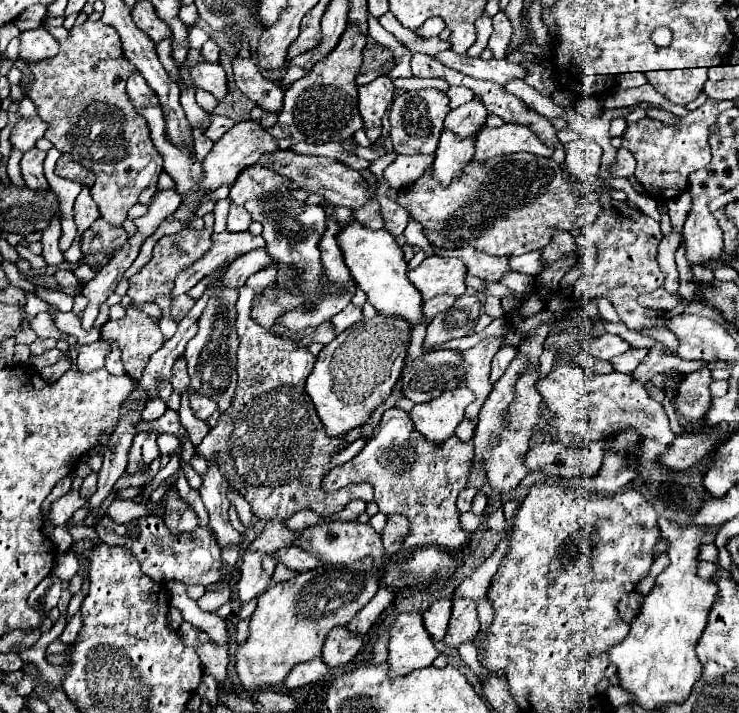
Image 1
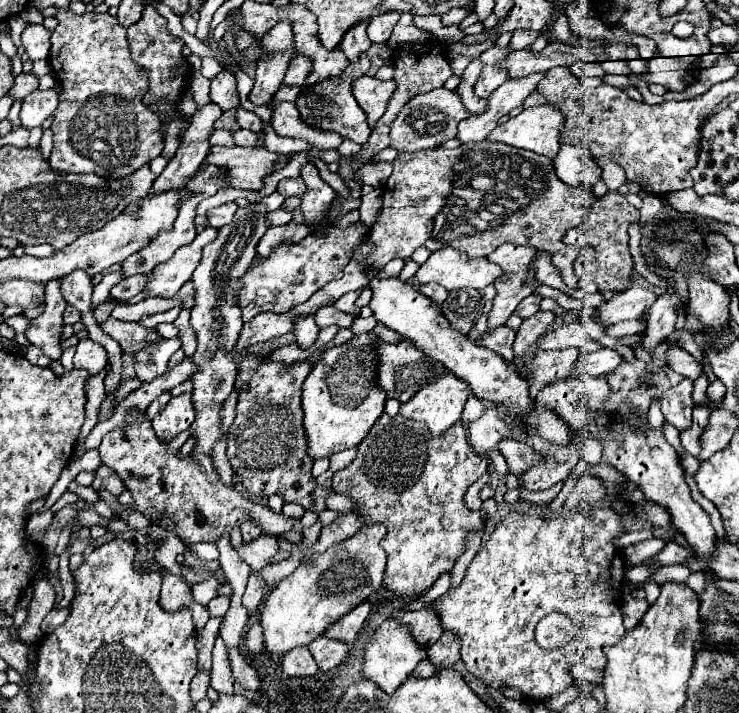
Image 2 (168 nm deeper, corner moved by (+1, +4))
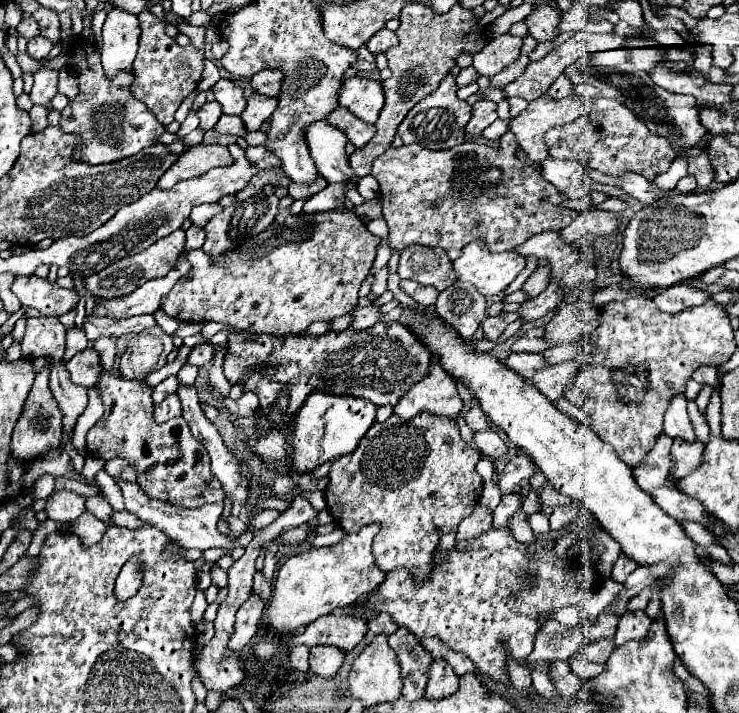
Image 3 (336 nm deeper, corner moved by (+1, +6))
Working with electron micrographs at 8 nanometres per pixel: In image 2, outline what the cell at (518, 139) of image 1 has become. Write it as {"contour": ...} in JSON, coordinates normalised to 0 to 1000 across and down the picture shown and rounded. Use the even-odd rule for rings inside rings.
{"contour":[[[739,147],[709,153],[704,161],[687,167],[660,187],[660,198],[687,201],[693,206],[714,209],[750,223],[758,209],[758,178],[763,161],[758,153]]]}

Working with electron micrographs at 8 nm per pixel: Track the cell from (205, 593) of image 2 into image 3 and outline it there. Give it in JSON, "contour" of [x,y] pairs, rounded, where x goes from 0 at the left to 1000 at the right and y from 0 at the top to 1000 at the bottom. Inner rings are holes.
{"contour":[[[268,829],[265,832],[265,840],[263,840],[263,846],[260,846],[260,851],[257,851],[257,865],[260,865],[260,874],[263,877],[268,877],[271,871],[273,871],[273,863],[276,863],[276,857],[279,857],[279,840],[276,840],[276,832],[273,829]]]}

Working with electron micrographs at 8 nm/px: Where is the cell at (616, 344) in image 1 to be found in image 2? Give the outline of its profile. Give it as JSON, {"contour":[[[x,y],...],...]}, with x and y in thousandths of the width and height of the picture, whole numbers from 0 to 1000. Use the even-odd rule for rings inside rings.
{"contour":[[[782,450],[760,456],[750,464],[742,464],[728,481],[731,489],[763,489],[763,487],[774,487],[774,484],[779,484],[785,489],[804,489],[804,492],[815,489],[815,484],[809,478],[804,478],[804,484],[801,484],[801,475],[796,470],[790,470],[790,461],[785,459]]]}

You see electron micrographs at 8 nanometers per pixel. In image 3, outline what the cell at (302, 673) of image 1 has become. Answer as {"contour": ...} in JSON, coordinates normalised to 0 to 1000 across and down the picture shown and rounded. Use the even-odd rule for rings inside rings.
{"contour":[[[401,905],[392,913],[392,933],[403,941],[417,941],[417,907],[414,905]]]}

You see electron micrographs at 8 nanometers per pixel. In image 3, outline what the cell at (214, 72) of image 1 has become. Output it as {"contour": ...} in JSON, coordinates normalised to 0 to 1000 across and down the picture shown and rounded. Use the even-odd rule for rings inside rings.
{"contour":[[[298,111],[290,122],[290,136],[300,147],[300,158],[306,161],[325,161],[333,150],[333,139],[327,125],[309,111]]]}

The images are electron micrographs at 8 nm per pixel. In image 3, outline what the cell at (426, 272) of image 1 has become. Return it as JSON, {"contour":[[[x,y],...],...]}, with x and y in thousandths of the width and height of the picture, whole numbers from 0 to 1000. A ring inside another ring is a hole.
{"contour":[[[655,338],[633,341],[625,360],[612,369],[620,391],[639,397],[655,417],[679,411],[709,377],[709,372],[712,363],[698,352],[666,355]]]}

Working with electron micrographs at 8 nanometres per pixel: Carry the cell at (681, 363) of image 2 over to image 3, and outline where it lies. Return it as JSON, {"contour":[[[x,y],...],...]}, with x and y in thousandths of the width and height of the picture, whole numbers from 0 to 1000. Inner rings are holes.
{"contour":[[[958,515],[945,518],[945,523],[942,523],[936,532],[945,534],[945,537],[958,537],[958,540],[963,540],[966,546],[974,546],[974,534],[972,534],[969,518],[958,518]]]}

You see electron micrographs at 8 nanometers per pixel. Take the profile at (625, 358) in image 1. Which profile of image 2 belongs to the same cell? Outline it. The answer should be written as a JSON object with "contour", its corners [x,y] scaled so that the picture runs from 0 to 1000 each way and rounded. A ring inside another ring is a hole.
{"contour":[[[812,489],[804,495],[788,495],[779,520],[771,529],[782,526],[820,526],[831,520],[844,506],[844,498],[834,489]]]}

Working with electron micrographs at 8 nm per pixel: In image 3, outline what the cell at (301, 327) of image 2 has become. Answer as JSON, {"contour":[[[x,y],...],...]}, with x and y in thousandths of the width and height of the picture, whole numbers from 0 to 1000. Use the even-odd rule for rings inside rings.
{"contour":[[[392,273],[382,276],[371,313],[309,358],[287,360],[273,349],[246,352],[244,360],[252,360],[260,377],[241,391],[227,417],[219,418],[218,432],[241,450],[292,450],[336,467],[357,467],[371,473],[406,470],[425,450],[449,450],[474,439],[484,425],[487,397],[495,391],[509,363],[514,332],[503,330],[495,321],[495,313],[476,293],[395,302],[395,285],[398,279]]]}

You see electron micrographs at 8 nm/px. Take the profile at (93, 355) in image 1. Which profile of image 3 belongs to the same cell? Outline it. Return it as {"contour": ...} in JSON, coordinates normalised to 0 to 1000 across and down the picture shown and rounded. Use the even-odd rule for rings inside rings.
{"contour":[[[119,487],[89,509],[89,520],[95,523],[97,537],[124,543],[130,537],[130,512],[135,512],[135,498]]]}

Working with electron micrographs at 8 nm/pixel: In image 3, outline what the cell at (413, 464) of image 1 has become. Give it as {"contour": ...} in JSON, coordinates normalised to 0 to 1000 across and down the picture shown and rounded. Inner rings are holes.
{"contour":[[[566,579],[560,588],[547,590],[539,582],[528,582],[520,593],[506,593],[498,607],[484,621],[482,633],[465,641],[457,641],[447,652],[444,663],[444,689],[441,694],[441,714],[452,725],[455,736],[463,739],[468,748],[479,748],[484,739],[498,734],[514,734],[517,745],[506,762],[506,781],[509,792],[522,804],[547,795],[555,798],[566,818],[574,818],[585,776],[598,750],[617,745],[620,734],[639,719],[650,694],[652,694],[652,672],[644,663],[641,652],[647,649],[650,635],[636,627],[625,613],[620,599],[606,585],[593,585],[585,579]]]}

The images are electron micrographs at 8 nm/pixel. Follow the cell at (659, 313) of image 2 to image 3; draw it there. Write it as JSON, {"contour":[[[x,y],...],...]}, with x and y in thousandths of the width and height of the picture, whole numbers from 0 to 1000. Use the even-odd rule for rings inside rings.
{"contour":[[[926,397],[926,400],[912,400],[912,403],[890,411],[885,417],[885,425],[899,439],[917,439],[934,428],[950,428],[955,419],[958,419],[955,408],[939,403],[936,397]]]}

